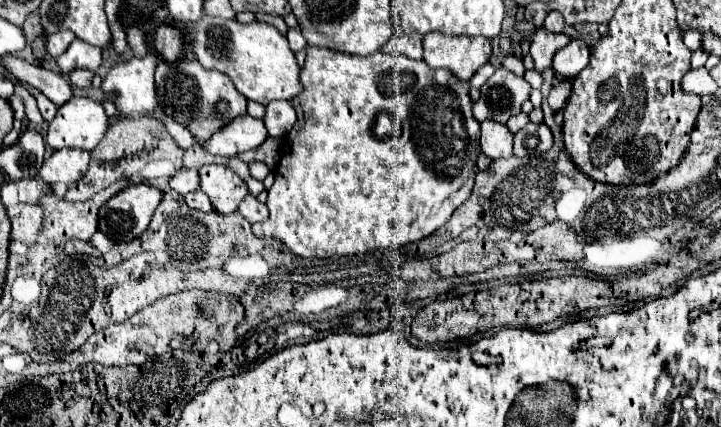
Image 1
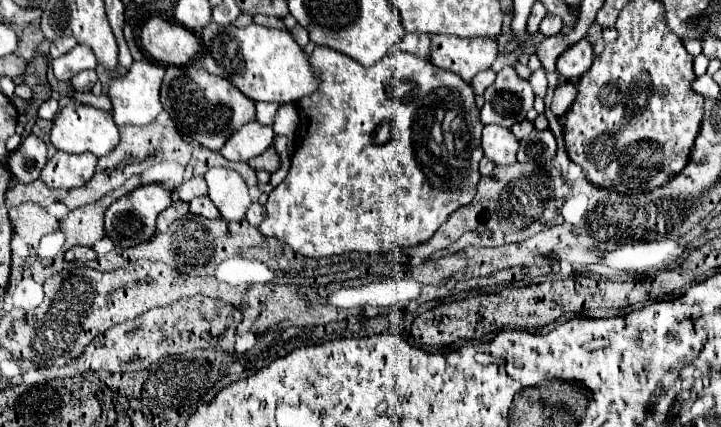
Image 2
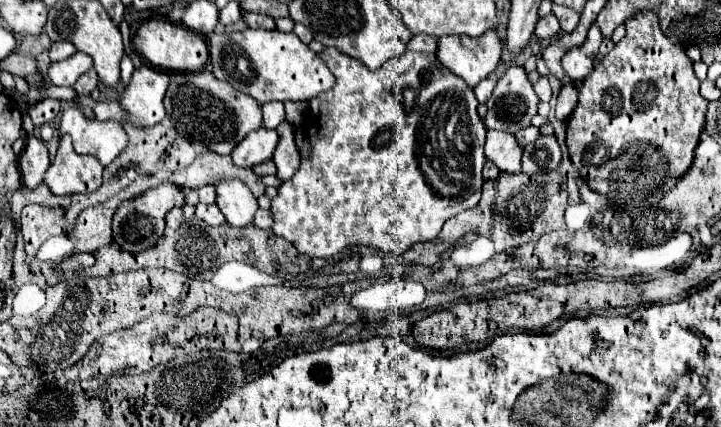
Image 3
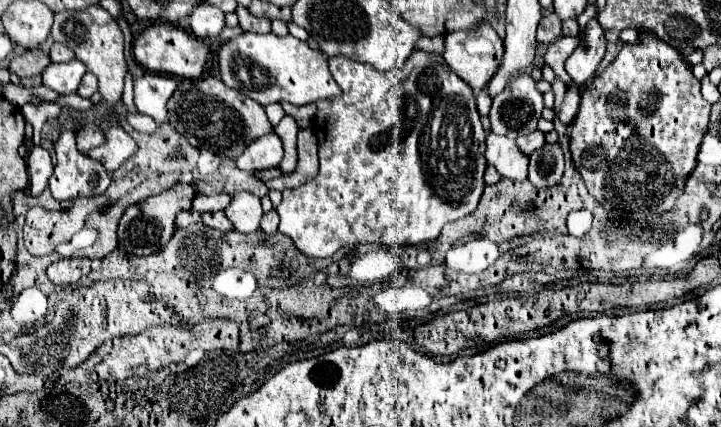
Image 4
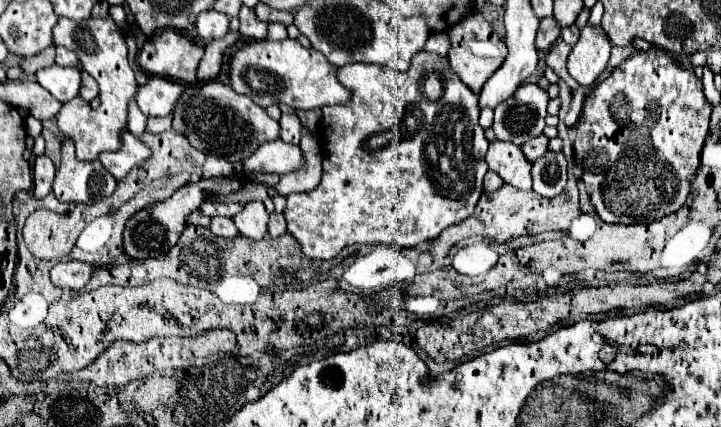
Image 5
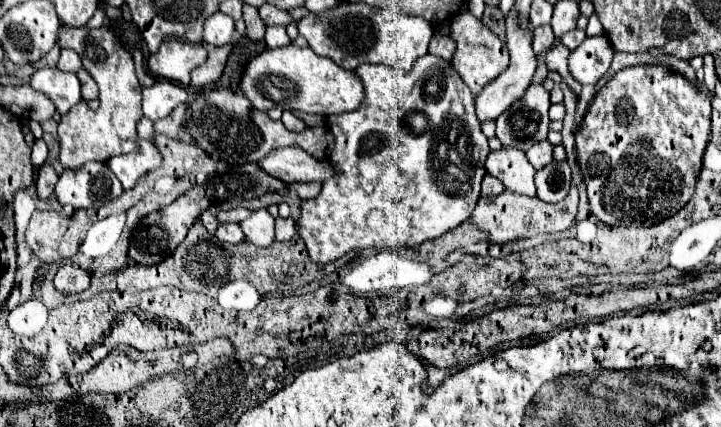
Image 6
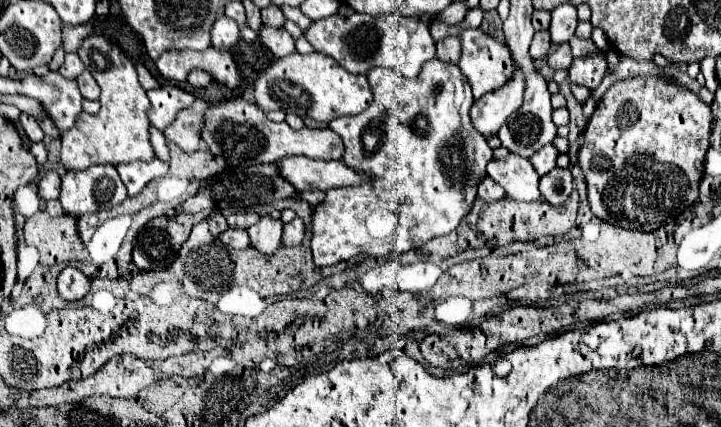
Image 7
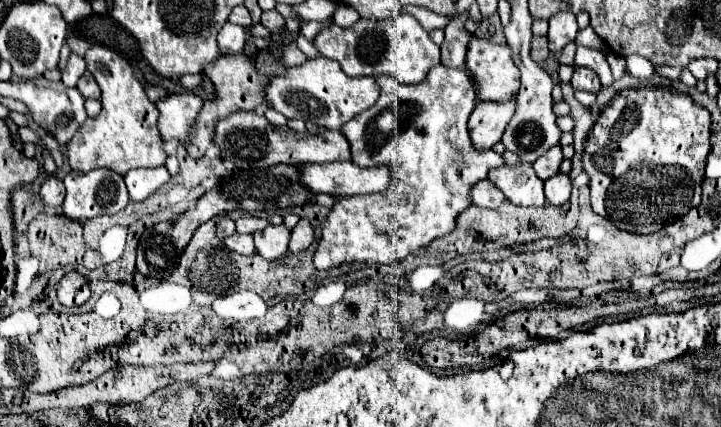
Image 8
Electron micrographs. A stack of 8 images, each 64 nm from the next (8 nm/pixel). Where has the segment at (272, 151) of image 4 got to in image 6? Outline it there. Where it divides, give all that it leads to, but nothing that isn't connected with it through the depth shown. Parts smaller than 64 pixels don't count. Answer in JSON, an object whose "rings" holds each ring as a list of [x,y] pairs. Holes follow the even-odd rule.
{"rings":[[[280,148],[268,154],[258,164],[270,176],[286,184],[292,184],[292,182],[324,184],[324,180],[332,180],[338,176],[334,166],[328,160],[316,160],[300,148]]]}

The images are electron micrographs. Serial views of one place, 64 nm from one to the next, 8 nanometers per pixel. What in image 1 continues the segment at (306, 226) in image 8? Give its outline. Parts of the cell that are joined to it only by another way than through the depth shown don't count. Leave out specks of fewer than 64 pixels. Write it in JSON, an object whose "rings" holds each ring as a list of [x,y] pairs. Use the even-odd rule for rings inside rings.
{"rings":[[[246,196],[244,202],[240,204],[240,214],[250,222],[250,224],[256,224],[256,222],[262,222],[268,218],[268,208],[266,204],[258,202],[254,196]]]}

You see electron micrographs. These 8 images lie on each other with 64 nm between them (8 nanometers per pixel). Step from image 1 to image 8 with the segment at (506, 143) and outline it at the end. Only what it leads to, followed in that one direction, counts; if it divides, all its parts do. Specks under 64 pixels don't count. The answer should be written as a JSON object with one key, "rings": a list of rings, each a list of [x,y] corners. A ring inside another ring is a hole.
{"rings":[[[530,164],[524,166],[502,166],[488,172],[488,180],[496,184],[504,196],[522,208],[542,208],[546,206],[544,196],[544,182],[536,176],[534,168]]]}

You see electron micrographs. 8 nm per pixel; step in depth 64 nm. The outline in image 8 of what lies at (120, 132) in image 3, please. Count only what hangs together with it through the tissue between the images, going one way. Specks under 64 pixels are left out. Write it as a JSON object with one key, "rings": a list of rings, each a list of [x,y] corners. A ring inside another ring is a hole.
{"rings":[[[148,168],[148,170],[130,170],[124,176],[128,194],[132,202],[144,202],[160,188],[170,184],[170,174],[166,168]]]}

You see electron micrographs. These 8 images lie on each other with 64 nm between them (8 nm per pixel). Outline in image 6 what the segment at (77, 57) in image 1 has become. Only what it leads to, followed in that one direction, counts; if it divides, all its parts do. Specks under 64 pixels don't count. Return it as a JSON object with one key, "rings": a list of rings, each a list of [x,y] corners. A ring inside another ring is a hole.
{"rings":[[[42,68],[34,72],[34,76],[30,78],[30,86],[36,92],[46,94],[54,102],[56,114],[60,116],[66,116],[70,108],[82,100],[80,82],[76,74],[60,72],[58,68]]]}

